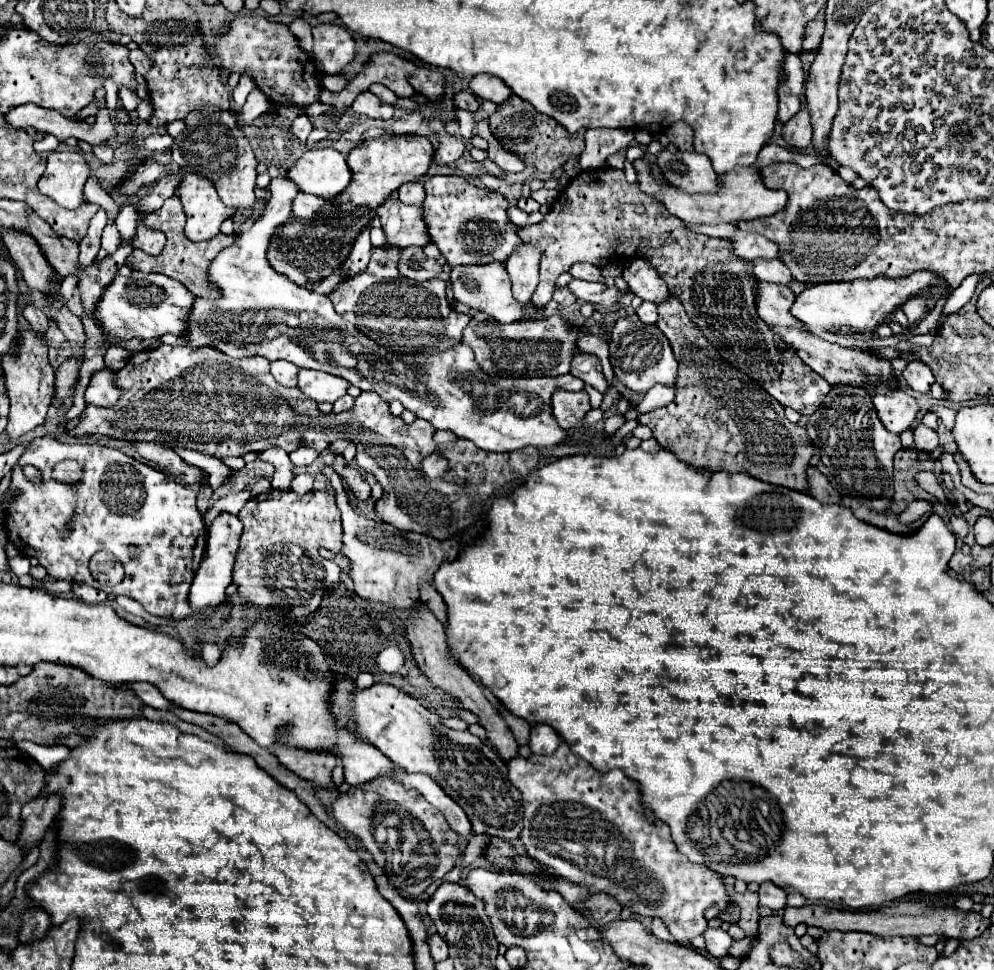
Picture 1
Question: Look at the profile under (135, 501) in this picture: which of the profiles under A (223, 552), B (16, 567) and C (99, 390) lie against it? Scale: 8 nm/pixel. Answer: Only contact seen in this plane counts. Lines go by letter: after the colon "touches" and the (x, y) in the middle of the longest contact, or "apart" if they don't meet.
A: touches (193, 577)
B: touches (27, 556)
C: apart

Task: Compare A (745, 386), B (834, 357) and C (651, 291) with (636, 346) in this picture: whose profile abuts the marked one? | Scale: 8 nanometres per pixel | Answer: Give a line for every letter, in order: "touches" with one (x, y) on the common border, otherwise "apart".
A: touches (662, 332)
B: apart
C: apart

